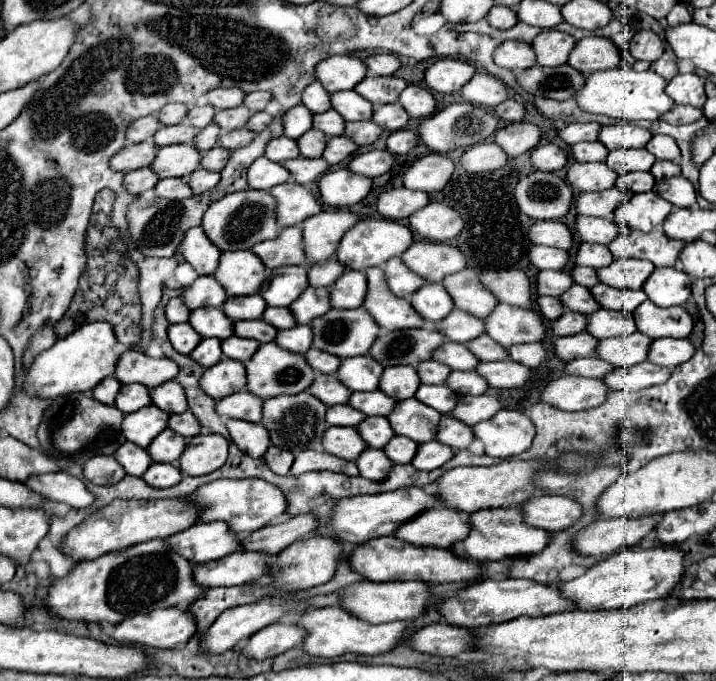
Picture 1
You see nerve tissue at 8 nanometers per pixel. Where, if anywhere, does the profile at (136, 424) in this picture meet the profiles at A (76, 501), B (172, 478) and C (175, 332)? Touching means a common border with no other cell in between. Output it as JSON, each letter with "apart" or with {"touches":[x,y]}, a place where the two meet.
{"A":"apart","B":"apart","C":"apart"}

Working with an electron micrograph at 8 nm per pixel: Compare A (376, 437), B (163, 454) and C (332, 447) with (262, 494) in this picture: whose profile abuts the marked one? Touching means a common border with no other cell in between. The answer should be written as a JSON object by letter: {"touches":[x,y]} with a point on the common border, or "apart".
{"A":"apart","B":"apart","C":"apart"}

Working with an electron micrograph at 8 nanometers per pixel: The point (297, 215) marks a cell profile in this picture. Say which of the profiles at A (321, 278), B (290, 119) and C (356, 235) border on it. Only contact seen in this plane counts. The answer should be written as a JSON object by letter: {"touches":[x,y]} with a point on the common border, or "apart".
{"A":"apart","B":"apart","C":"apart"}

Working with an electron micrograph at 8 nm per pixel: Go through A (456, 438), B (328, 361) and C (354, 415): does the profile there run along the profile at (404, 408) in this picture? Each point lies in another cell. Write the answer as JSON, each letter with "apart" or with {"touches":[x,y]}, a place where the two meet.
{"A":{"touches":[437,425]},"B":"apart","C":"apart"}

